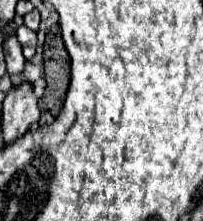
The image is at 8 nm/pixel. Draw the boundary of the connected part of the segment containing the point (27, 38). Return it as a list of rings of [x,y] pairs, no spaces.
[[[20,26],[16,30],[16,36],[18,36],[18,40],[20,40],[22,48],[24,48],[24,58],[30,60],[34,56],[34,52],[36,52],[36,32],[28,30],[26,26]]]

